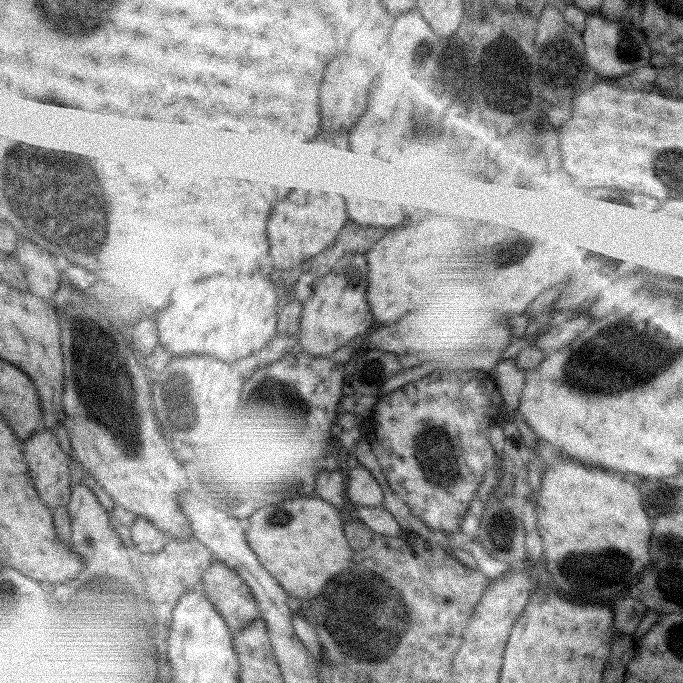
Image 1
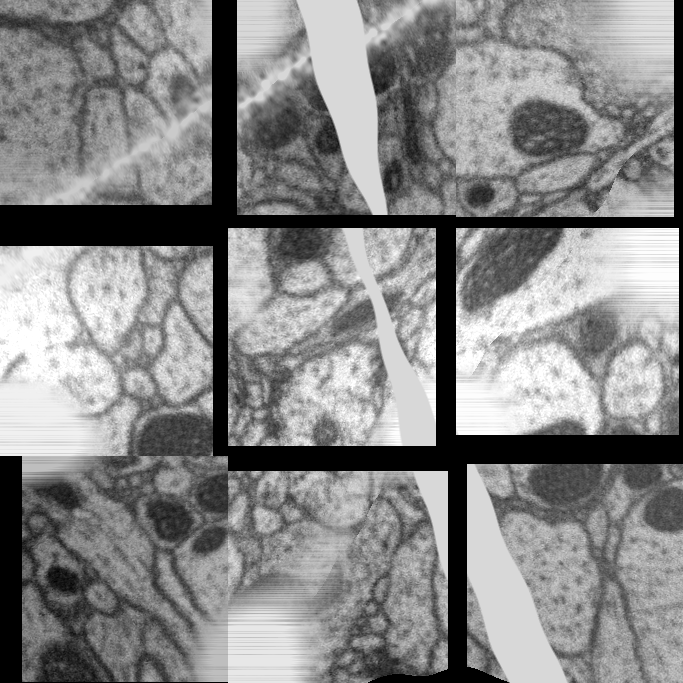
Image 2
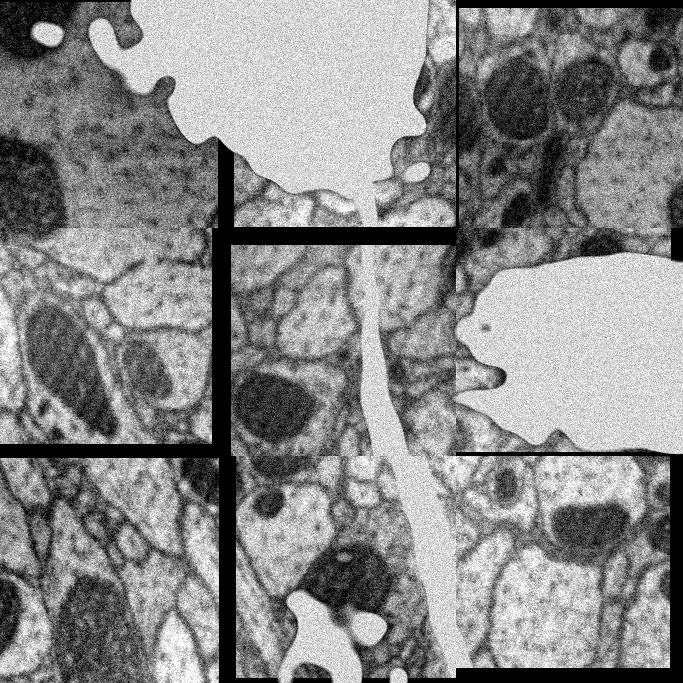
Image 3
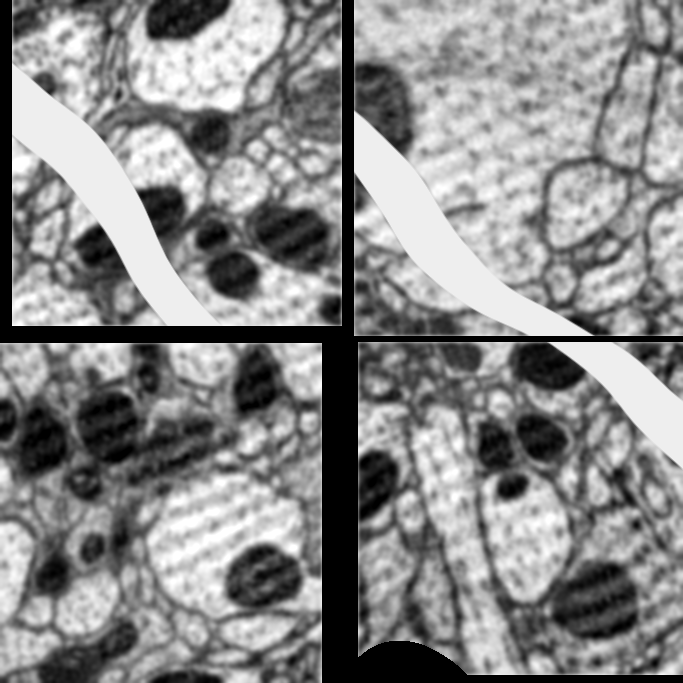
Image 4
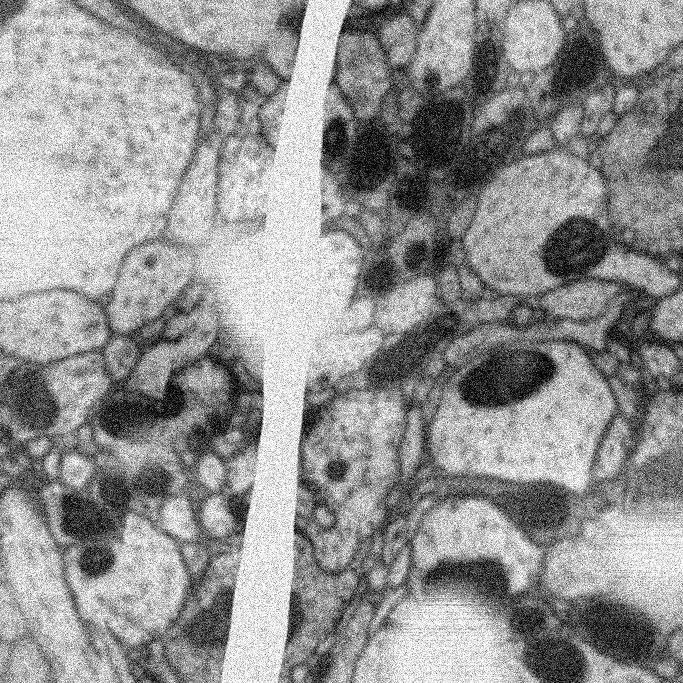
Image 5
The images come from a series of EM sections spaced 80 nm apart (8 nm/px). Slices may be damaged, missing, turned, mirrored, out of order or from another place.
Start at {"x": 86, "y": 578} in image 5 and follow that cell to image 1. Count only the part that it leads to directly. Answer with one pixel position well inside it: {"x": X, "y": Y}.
{"x": 297, "y": 540}

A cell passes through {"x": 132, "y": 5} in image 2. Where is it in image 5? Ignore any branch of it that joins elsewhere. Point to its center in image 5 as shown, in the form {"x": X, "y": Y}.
{"x": 282, "y": 49}

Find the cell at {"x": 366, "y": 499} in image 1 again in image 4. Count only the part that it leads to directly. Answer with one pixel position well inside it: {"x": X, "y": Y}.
{"x": 612, "y": 456}

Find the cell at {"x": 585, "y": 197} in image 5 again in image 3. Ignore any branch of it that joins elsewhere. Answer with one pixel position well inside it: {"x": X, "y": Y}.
{"x": 661, "y": 176}

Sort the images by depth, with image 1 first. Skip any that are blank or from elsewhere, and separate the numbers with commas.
1, 3, 2, 4, 5

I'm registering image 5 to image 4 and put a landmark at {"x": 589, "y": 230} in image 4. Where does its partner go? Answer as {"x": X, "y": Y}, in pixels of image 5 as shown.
{"x": 163, "y": 303}

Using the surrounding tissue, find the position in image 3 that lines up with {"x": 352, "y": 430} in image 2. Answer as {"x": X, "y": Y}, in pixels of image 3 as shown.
{"x": 474, "y": 441}

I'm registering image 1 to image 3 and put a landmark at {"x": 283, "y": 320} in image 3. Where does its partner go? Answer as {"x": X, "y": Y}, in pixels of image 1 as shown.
{"x": 300, "y": 309}

